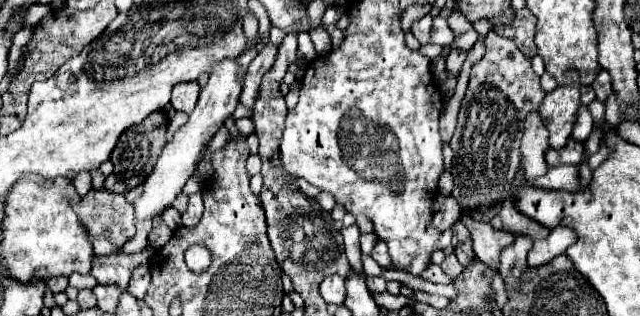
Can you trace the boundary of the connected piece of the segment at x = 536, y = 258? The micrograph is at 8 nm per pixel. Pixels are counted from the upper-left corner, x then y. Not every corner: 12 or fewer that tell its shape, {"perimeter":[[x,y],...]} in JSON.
{"perimeter":[[555,226],[547,238],[535,240],[529,268],[563,254],[577,234]]}

